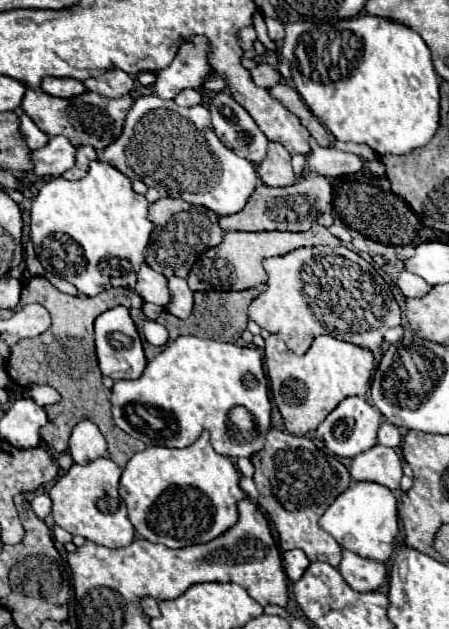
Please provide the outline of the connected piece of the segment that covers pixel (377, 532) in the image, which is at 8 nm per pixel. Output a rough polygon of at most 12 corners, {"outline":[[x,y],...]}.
{"outline":[[354,481],[320,527],[384,563],[400,533],[396,497]]}

